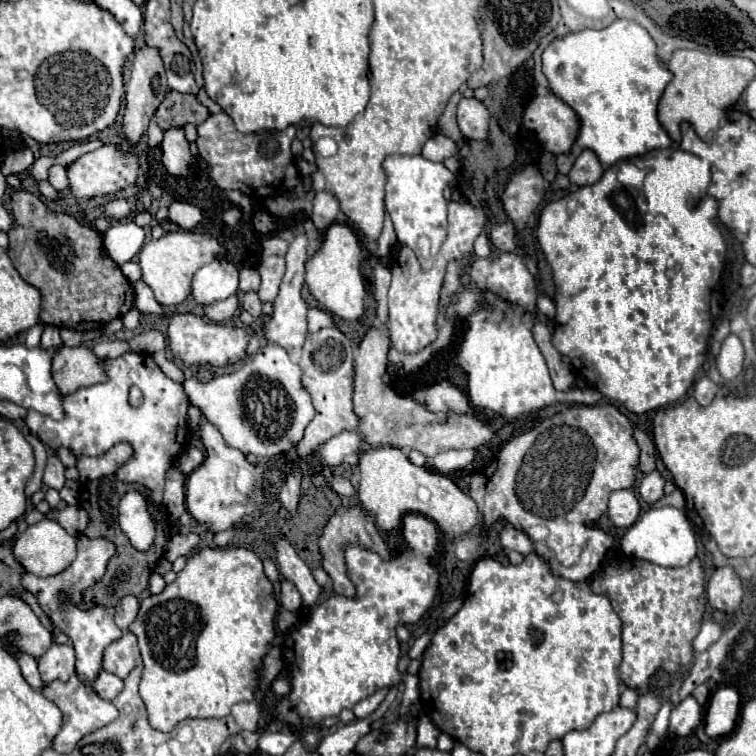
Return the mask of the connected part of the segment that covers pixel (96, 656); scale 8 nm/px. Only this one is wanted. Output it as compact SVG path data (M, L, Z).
M84 534L76 538L76 544L78 544L78 556L64 572L48 578L38 578L26 572L22 576L22 586L38 598L42 610L52 620L52 626L62 630L70 638L76 650L76 676L80 676L80 680L84 682L94 682L94 678L100 672L104 648L114 640L118 640L122 636L122 630L114 622L114 608L96 604L94 608L82 610L80 604L82 604L82 594L88 588L94 588L102 580L108 560L114 556L116 548L108 538L88 538Z

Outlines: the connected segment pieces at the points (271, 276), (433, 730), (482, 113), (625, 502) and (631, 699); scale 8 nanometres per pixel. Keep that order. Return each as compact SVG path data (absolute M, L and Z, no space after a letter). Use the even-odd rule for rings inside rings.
M280 256L262 258L262 262L258 266L258 272L262 276L258 296L260 296L262 302L272 302L276 298L276 294L278 294L280 280L284 276L284 262L282 262Z
M420 716L416 748L436 748L438 734L440 734L440 730L434 726L434 722L428 716Z
M462 98L458 102L458 126L460 132L466 138L476 138L476 140L484 140L488 136L488 120L490 114L486 110L486 106L476 100L476 98Z
M616 490L608 500L608 518L618 528L630 528L640 516L640 504L632 490Z
M624 688L622 696L620 696L620 706L626 706L626 708L636 708L638 698L640 698L640 690L638 690L638 688Z

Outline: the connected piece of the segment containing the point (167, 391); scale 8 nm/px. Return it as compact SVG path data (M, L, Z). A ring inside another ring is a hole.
M126 352L114 360L104 360L106 382L80 388L64 398L64 418L52 420L36 410L28 410L26 424L46 446L52 450L66 446L76 456L102 456L116 442L128 442L134 446L134 460L130 462L130 474L120 474L124 482L140 482L150 488L154 502L162 504L166 470L186 450L186 404L188 396L180 382L170 380L150 356ZM138 386L144 394L140 408L130 408L128 388ZM170 428L172 428L172 452L170 452Z

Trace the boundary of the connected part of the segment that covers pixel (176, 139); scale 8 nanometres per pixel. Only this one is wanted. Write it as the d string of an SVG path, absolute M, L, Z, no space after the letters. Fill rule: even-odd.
M168 128L162 140L162 162L166 170L176 178L187 178L190 175L190 146L184 136L184 128Z

